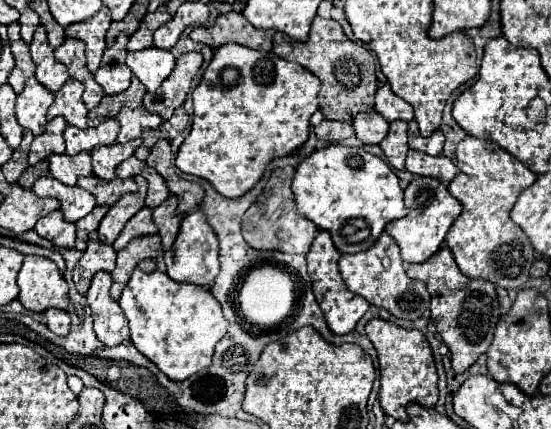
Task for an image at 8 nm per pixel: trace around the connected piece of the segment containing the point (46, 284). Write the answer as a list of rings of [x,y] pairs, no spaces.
[[[26,256],[18,272],[18,286],[18,300],[30,312],[46,312],[48,308],[68,306],[68,284],[52,260]]]

